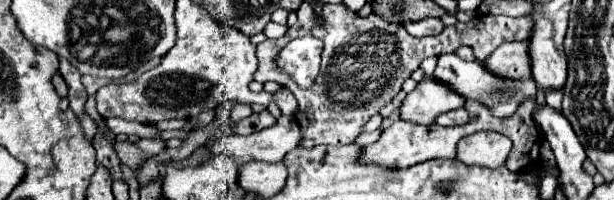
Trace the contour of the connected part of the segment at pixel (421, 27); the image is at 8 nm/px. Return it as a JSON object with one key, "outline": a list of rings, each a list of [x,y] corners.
{"outline":[[[428,17],[428,19],[422,19],[422,21],[406,21],[404,27],[406,27],[406,31],[408,31],[412,37],[424,37],[424,35],[440,33],[440,31],[444,29],[444,23],[442,23],[440,19]]]}

